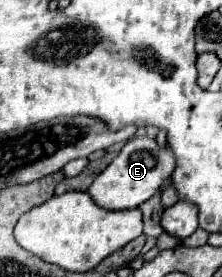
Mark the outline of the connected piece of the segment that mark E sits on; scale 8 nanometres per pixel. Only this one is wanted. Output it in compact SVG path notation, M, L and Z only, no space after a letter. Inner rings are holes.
M132 137L118 157L94 179L88 189L92 201L102 209L132 209L148 201L160 187L170 181L174 171L174 155L168 147L160 149L150 137Z

